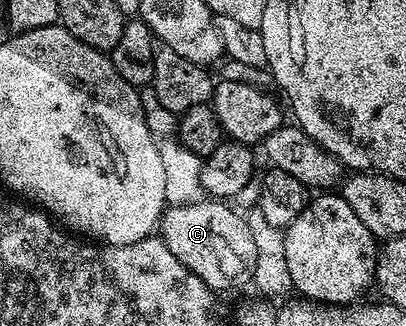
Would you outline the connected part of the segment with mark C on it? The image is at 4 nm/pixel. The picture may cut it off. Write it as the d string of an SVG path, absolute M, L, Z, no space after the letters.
M204 197L195 203L169 206L158 224L159 238L164 240L170 253L217 293L243 283L251 284L254 260L258 257L254 250L254 233L250 233L247 218L233 207L227 202Z

